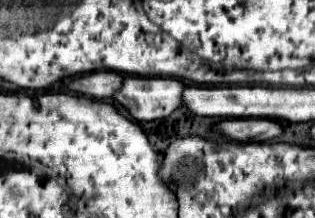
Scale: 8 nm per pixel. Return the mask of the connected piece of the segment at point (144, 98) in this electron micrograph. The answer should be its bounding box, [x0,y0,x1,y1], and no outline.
[116,76,186,120]

